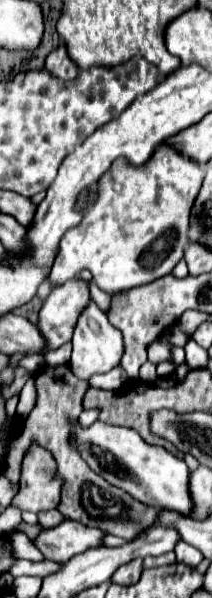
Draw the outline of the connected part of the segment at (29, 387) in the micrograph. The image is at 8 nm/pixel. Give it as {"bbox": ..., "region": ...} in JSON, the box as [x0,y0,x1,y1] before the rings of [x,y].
{"bbox":[17,371,37,417],"region":[[[29,371],[29,381],[27,381],[27,385],[21,389],[21,397],[19,397],[19,405],[17,405],[17,413],[19,413],[21,417],[27,417],[27,415],[31,413],[31,409],[35,407],[35,401],[37,401],[35,375],[37,375],[37,371]]]}

